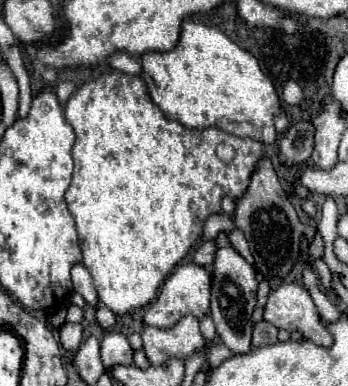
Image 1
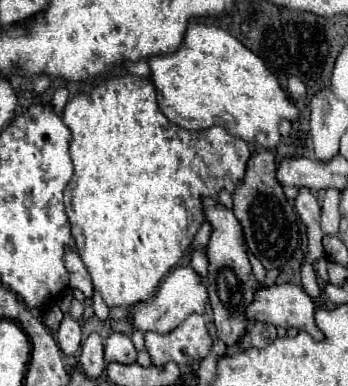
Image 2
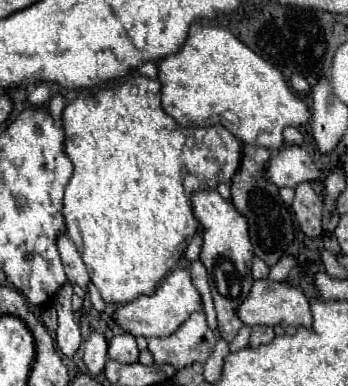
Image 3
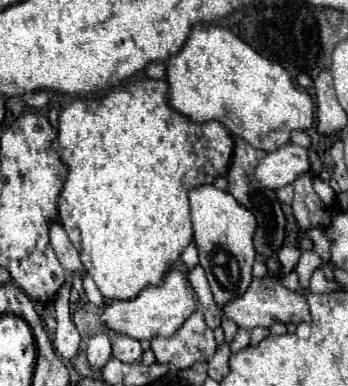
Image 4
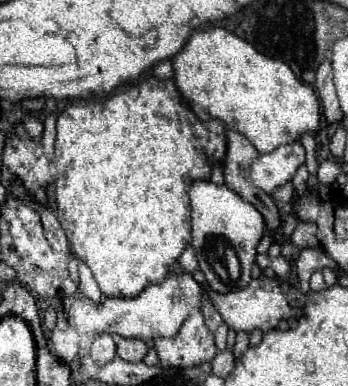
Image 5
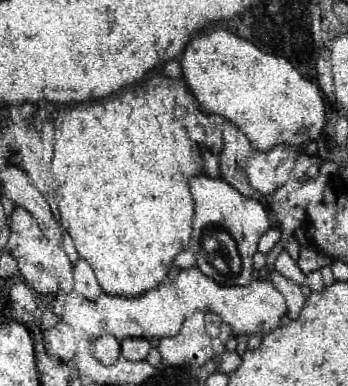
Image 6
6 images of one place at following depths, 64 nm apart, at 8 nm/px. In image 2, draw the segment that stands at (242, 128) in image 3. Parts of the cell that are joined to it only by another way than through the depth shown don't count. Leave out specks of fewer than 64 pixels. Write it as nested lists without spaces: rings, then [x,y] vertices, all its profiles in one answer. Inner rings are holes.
[[[190,21],[180,48],[168,56],[150,56],[148,66],[150,66],[150,80],[156,88],[156,100],[160,110],[170,122],[186,130],[202,130],[218,124],[232,136],[242,138],[252,146],[276,148],[276,144],[280,142],[280,132],[278,132],[280,120],[298,118],[298,108],[282,92],[278,80],[268,72],[264,62],[222,28]]]

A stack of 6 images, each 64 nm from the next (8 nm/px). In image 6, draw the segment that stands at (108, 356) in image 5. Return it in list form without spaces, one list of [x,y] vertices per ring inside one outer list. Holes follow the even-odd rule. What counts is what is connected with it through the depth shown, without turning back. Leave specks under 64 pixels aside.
[[[104,334],[94,340],[94,358],[102,364],[112,364],[120,356],[118,340],[112,334]]]

